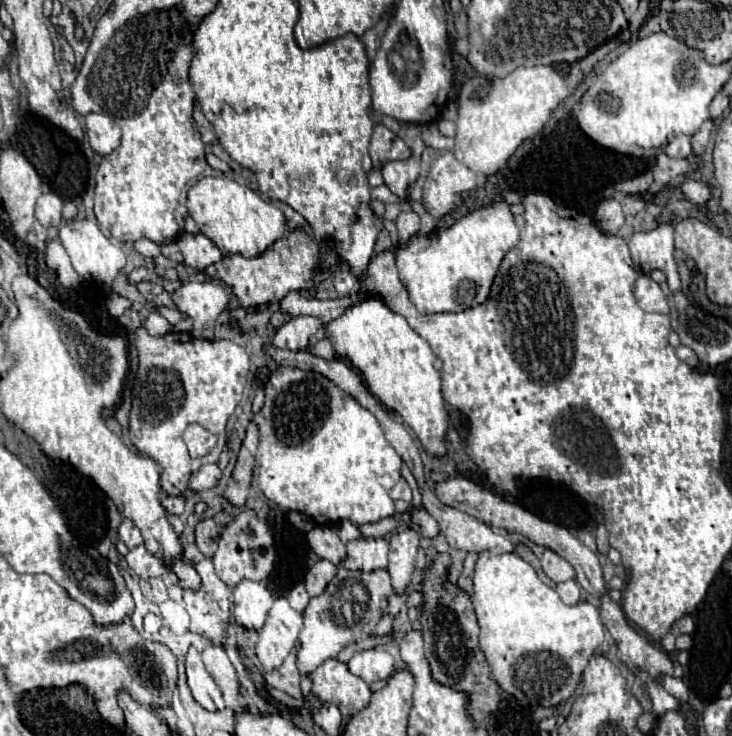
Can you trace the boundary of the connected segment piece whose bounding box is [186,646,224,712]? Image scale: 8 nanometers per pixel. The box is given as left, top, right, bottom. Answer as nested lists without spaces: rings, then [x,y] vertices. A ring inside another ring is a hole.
[[[194,646],[188,650],[188,656],[186,656],[186,676],[188,676],[190,692],[202,708],[206,708],[210,712],[224,710],[222,692],[216,686],[216,682],[212,680],[212,676],[206,672],[200,652]]]

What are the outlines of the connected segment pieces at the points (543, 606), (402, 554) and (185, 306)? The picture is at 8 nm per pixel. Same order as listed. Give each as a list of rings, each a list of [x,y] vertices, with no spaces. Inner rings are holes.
[[[482,552],[478,562],[476,562],[476,570],[474,570],[474,596],[472,596],[472,602],[474,602],[474,610],[476,610],[476,616],[478,616],[478,624],[480,624],[480,650],[484,652],[490,668],[492,668],[492,678],[500,684],[502,690],[506,692],[516,692],[516,690],[522,690],[524,696],[530,700],[530,704],[534,706],[558,706],[560,702],[564,702],[566,698],[570,698],[574,692],[576,692],[576,686],[580,682],[580,676],[588,664],[588,658],[596,652],[596,648],[604,642],[604,624],[602,624],[602,618],[600,618],[600,612],[596,606],[588,604],[588,602],[580,602],[576,606],[566,606],[560,596],[550,588],[546,586],[534,572],[534,568],[530,564],[526,564],[518,554],[492,554],[492,552]]]
[[[404,528],[400,534],[396,534],[396,538],[390,538],[388,572],[392,578],[392,586],[398,594],[404,592],[408,582],[410,582],[418,546],[420,546],[420,538],[418,538],[418,532],[414,528]]]
[[[186,282],[176,292],[172,292],[176,308],[194,320],[194,338],[214,338],[214,322],[218,314],[228,306],[230,292],[222,282]]]

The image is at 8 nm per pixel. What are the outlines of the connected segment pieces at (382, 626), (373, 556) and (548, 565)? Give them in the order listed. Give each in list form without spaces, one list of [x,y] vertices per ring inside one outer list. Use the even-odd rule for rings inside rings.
[[[384,614],[384,616],[382,616],[382,620],[378,622],[378,626],[374,628],[374,634],[382,636],[382,634],[392,632],[392,628],[394,628],[394,616],[392,616],[392,614]]]
[[[358,538],[346,544],[348,556],[340,566],[348,570],[378,570],[388,566],[388,542],[384,538]]]
[[[544,550],[542,558],[540,558],[540,564],[542,564],[544,574],[546,574],[552,582],[556,582],[556,584],[574,578],[574,568],[572,568],[562,556],[558,556],[558,554],[552,552],[552,550]]]

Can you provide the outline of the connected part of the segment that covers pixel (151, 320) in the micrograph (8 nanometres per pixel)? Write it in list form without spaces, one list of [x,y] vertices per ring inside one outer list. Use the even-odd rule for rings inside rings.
[[[152,310],[150,316],[144,320],[144,328],[150,336],[164,336],[172,330],[172,324],[158,310]]]

